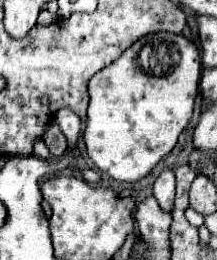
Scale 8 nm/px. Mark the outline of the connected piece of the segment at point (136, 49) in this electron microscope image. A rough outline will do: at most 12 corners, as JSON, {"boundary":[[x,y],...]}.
{"boundary":[[168,31],[88,83],[94,165],[136,183],[194,109],[200,53]]}

